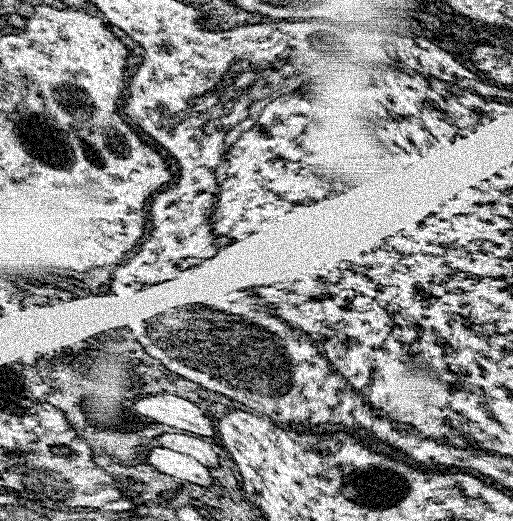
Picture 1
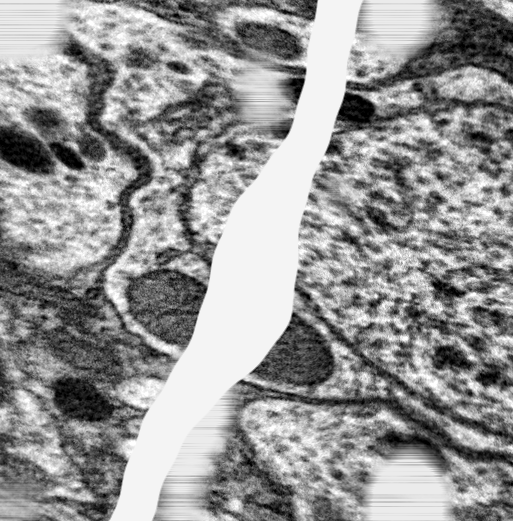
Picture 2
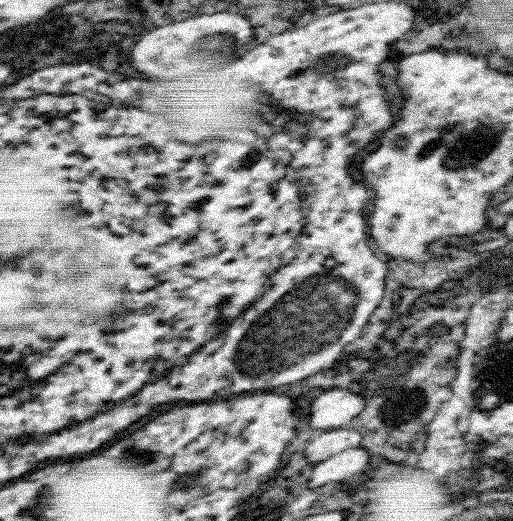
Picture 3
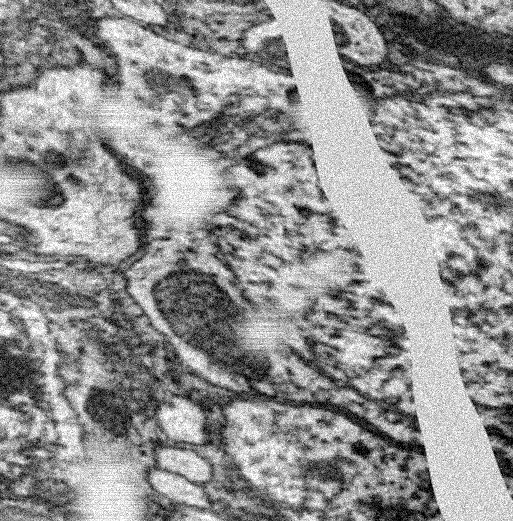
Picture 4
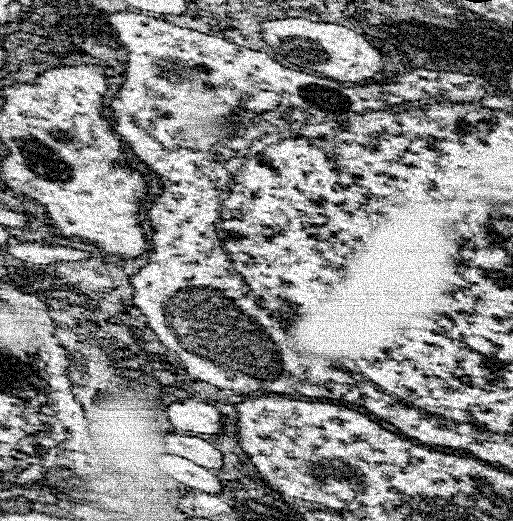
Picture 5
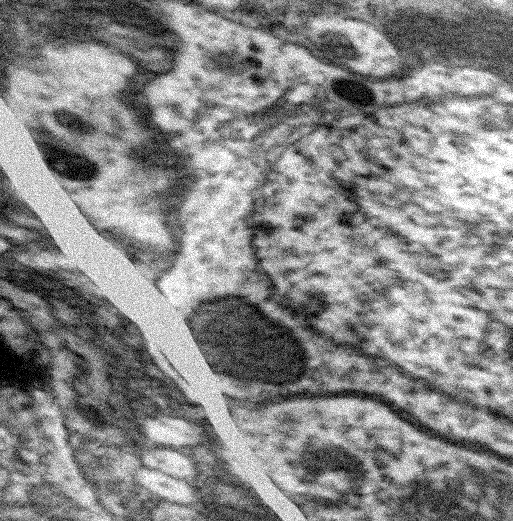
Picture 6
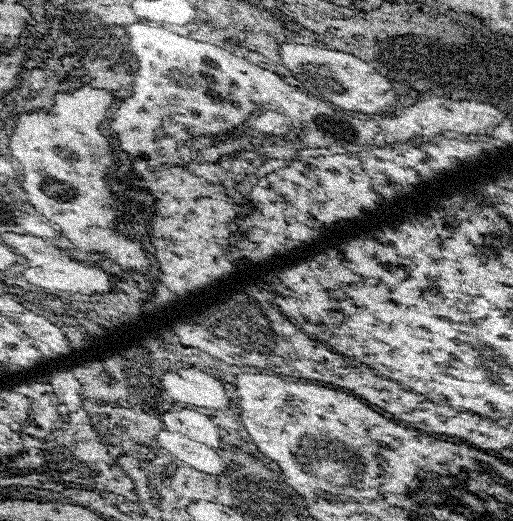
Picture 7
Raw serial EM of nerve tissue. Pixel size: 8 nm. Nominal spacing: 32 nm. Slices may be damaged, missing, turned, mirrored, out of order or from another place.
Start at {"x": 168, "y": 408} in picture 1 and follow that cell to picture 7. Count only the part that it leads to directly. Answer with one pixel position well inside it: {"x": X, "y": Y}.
{"x": 193, "y": 388}

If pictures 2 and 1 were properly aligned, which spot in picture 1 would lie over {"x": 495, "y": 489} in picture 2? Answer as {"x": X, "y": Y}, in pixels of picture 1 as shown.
{"x": 455, "y": 505}

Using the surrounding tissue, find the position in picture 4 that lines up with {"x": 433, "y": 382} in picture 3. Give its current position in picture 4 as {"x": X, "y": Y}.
{"x": 77, "y": 378}

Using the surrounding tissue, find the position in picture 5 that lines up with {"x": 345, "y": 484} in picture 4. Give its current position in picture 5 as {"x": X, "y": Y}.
{"x": 364, "y": 485}

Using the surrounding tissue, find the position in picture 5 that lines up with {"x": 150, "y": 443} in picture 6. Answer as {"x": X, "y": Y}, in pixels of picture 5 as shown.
{"x": 179, "y": 432}

